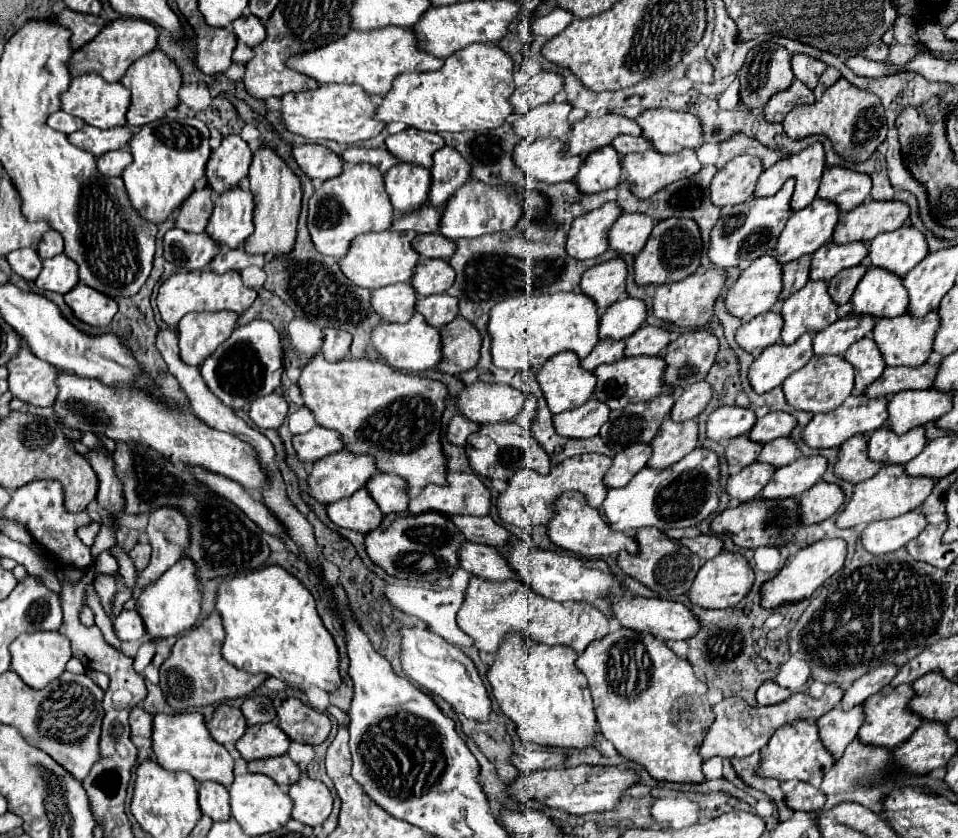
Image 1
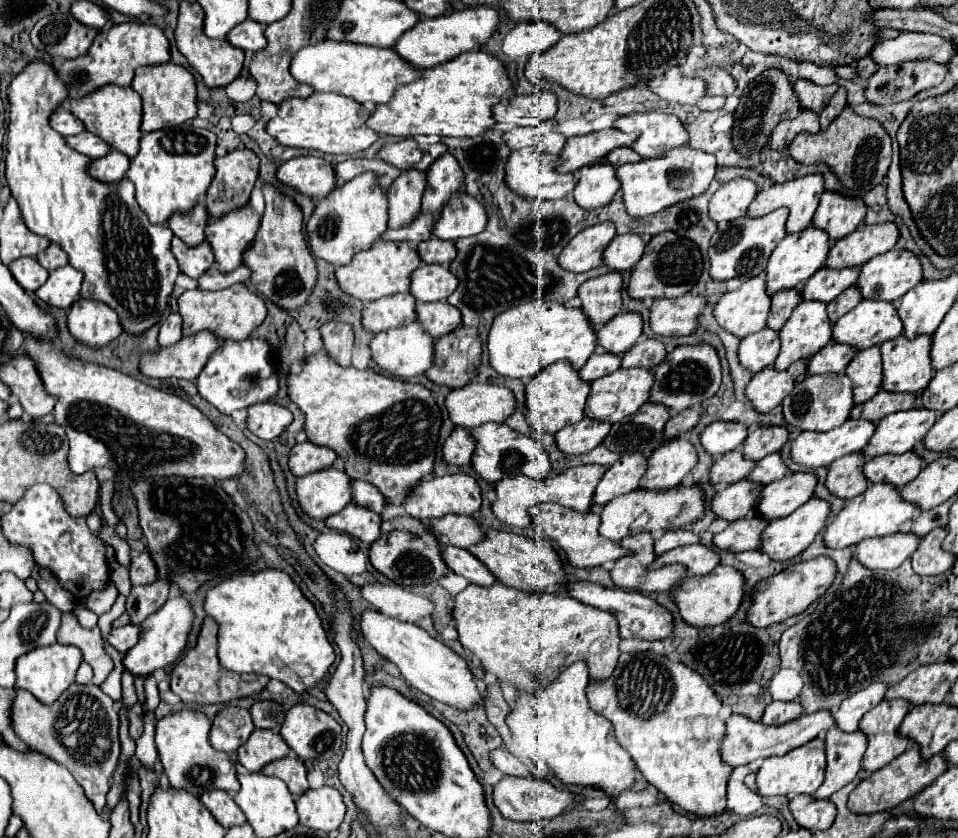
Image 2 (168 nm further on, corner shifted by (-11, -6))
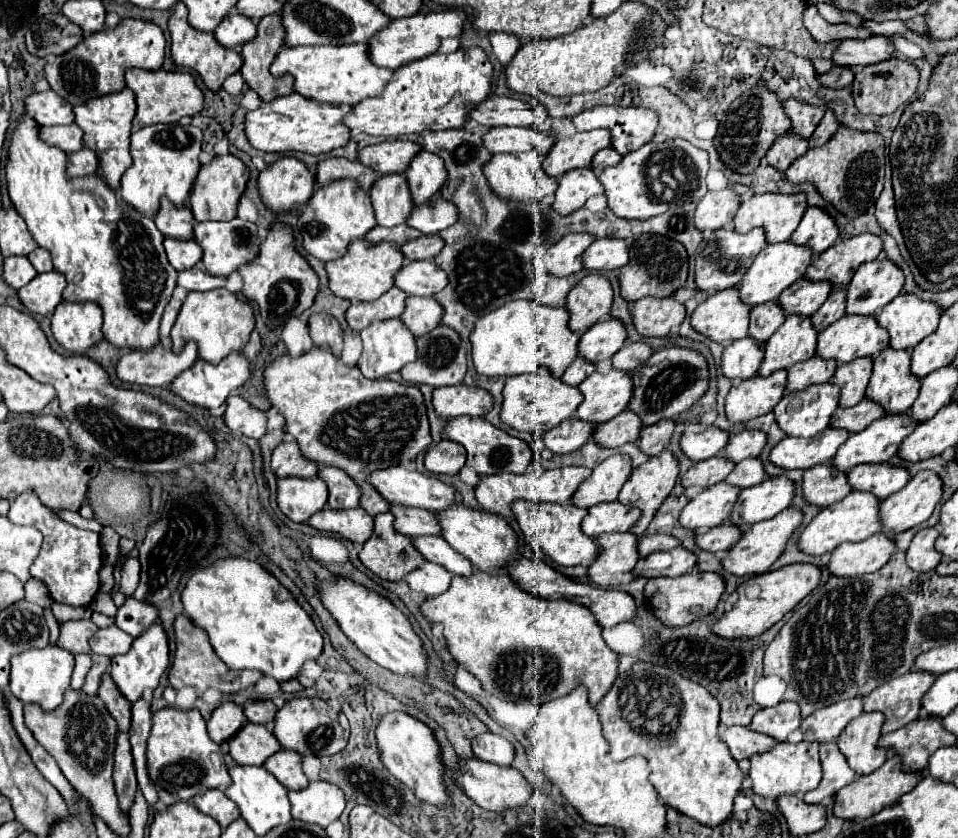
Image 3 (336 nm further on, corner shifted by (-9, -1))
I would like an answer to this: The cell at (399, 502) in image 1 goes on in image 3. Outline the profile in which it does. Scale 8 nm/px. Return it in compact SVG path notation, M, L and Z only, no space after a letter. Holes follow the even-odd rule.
M320 469L318 477L322 477L328 483L328 505L332 509L350 509L350 507L358 507L358 497L362 493L358 493L358 485L354 485L354 481L350 481L350 477L346 477L346 473L342 473L342 469Z

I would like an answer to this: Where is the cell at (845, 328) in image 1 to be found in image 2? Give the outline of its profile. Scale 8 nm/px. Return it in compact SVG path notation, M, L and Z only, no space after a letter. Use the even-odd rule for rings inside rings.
M830 342L828 346L824 346L824 350L820 350L818 354L814 354L806 368L808 374L838 374L844 372L844 368L848 366L850 358L854 356L854 350L848 350L848 346L836 346L836 342Z

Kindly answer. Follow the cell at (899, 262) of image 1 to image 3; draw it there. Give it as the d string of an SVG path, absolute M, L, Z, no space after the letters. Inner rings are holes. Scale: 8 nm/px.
M886 257L860 265L848 285L846 313L850 315L878 315L902 289L902 269Z

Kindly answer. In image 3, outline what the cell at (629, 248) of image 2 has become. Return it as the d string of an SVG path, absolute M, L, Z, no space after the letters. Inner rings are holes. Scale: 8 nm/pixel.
M616 237L596 239L584 251L584 267L590 271L616 271L628 261L630 245Z

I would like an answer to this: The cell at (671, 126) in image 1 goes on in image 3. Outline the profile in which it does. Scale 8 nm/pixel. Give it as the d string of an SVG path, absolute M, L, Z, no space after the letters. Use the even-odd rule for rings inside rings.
M604 105L582 111L574 117L578 131L590 129L610 129L612 131L612 147L618 153L626 155L634 149L646 145L658 127L658 113L654 109L642 107L620 107L620 105Z

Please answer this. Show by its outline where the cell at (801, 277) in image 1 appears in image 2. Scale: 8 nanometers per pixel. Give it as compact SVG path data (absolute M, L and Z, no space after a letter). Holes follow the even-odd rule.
M784 290L784 292L776 294L776 298L772 298L772 310L770 310L766 328L780 330L798 304L800 304L800 292L798 290Z

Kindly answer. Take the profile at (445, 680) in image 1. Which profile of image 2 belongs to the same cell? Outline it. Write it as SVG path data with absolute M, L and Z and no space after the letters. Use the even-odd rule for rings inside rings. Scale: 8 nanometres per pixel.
M364 610L360 618L360 630L364 640L388 662L396 664L402 678L416 690L428 694L430 698L456 706L460 710L470 710L472 706L482 704L482 688L472 678L472 672L466 666L466 660L452 652L446 644L432 638L426 630L416 624L400 622L396 618L384 616L378 610Z

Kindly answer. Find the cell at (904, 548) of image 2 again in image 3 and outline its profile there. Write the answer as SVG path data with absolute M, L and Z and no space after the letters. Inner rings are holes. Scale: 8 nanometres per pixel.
M876 533L874 537L868 537L864 541L850 541L838 545L832 551L828 569L832 575L838 577L872 573L884 567L894 551L896 551L896 543L884 533Z

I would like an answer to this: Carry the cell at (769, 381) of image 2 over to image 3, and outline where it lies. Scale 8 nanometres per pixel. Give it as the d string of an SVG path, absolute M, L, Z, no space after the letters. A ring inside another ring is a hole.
M786 369L770 377L754 375L750 381L734 383L726 397L726 415L734 423L746 423L774 409L786 391Z

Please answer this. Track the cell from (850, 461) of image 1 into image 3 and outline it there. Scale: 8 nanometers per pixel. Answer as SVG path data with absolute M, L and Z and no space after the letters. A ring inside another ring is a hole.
M822 463L806 469L802 491L808 503L828 507L844 499L852 489L846 485L846 473L834 473L830 463Z

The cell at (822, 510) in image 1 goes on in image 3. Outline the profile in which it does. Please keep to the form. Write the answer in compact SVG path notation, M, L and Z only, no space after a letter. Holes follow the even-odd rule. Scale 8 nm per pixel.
M788 507L784 509L782 513L778 513L776 517L768 519L768 521L760 521L760 523L754 523L750 529L744 531L742 539L730 549L730 555L726 559L722 559L722 565L728 573L734 573L734 575L756 575L756 573L766 573L772 563L784 553L786 549L786 543L788 539L794 535L794 531L802 525L802 511L796 509L796 507Z

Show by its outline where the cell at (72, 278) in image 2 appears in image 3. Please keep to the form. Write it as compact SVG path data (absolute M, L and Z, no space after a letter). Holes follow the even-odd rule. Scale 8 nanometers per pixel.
M56 269L36 275L26 287L18 291L22 303L40 315L52 315L56 305L62 301L62 291L66 289L66 277Z

